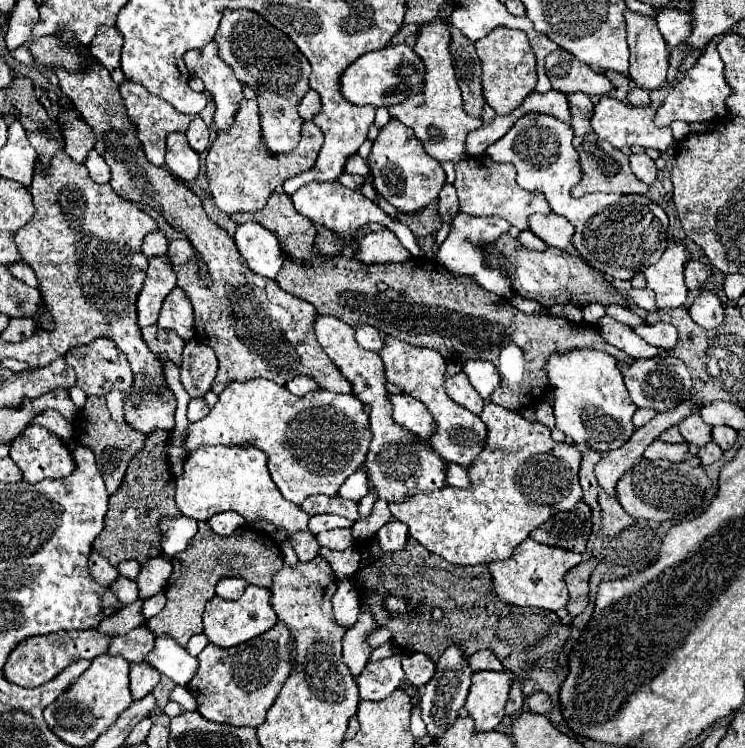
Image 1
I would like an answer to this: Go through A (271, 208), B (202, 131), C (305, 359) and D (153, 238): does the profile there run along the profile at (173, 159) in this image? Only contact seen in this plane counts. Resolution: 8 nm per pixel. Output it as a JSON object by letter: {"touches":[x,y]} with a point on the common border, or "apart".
{"A":"apart","B":{"touches":[190,145]},"C":{"touches":[175,176]},"D":"apart"}

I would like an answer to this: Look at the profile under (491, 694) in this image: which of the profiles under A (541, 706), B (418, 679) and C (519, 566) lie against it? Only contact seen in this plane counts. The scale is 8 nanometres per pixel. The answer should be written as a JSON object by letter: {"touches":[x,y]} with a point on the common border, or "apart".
{"A":"apart","B":"apart","C":"apart"}

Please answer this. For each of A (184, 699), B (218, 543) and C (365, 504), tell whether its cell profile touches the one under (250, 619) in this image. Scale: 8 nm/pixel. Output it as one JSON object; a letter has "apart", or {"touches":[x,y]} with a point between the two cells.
{"A":"apart","B":{"touches":[203,611]},"C":"apart"}

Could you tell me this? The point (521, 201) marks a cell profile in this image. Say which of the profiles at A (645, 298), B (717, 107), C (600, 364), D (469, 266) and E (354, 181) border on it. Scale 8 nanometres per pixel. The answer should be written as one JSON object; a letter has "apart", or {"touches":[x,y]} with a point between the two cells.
{"A":"apart","B":"apart","C":"apart","D":{"touches":[485,216]},"E":"apart"}

